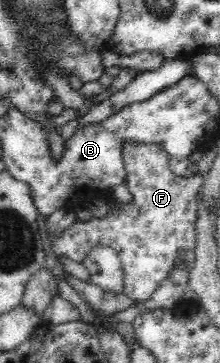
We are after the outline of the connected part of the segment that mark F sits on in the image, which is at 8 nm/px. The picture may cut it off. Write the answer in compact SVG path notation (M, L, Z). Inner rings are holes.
M128 139L122 143L120 153L127 174L125 183L134 196L134 203L120 204L121 210L110 210L103 219L93 217L88 222L77 221L58 236L50 234L50 228L46 225L46 239L57 256L81 263L94 247L111 247L122 266L123 295L140 304L150 300L180 257L192 267L196 204L202 182L199 178L189 180L175 175L166 152L154 143Z

